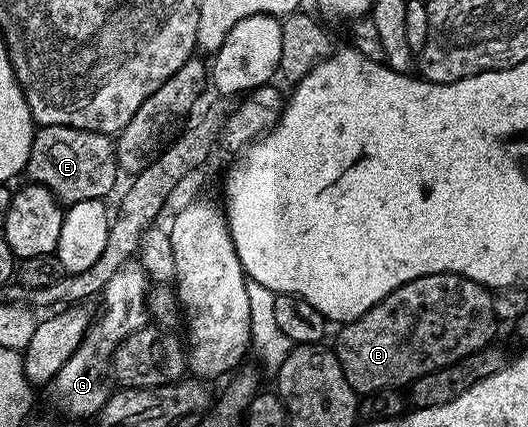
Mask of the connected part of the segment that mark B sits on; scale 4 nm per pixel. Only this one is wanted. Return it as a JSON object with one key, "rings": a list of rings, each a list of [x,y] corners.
{"rings":[[[448,271],[407,281],[407,285],[383,297],[383,301],[367,309],[367,313],[344,324],[338,330],[341,332],[337,335],[335,350],[339,365],[343,369],[343,377],[347,377],[347,385],[351,385],[351,389],[356,391],[358,396],[362,396],[375,389],[408,388],[409,384],[419,377],[435,369],[443,369],[443,365],[451,365],[479,349],[490,346],[494,342],[493,334],[496,333],[497,327],[499,328],[499,320],[493,312],[493,295],[490,288]]]}

